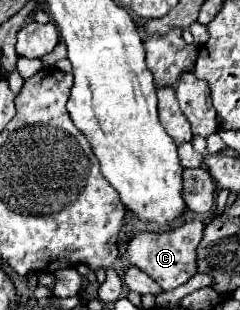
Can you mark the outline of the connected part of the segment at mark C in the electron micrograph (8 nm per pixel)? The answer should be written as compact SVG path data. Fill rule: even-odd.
M190 221L182 227L176 227L166 233L136 233L128 241L128 261L148 273L160 287L162 291L172 291L178 285L184 285L190 277L198 273L196 267L196 249L202 241L202 231L204 223L202 221Z

